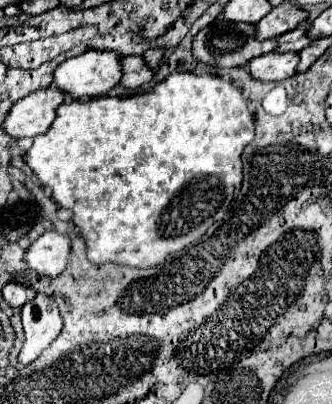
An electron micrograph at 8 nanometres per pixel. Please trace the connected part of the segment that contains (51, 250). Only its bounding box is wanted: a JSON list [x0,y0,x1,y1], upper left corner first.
[25,231,71,277]

